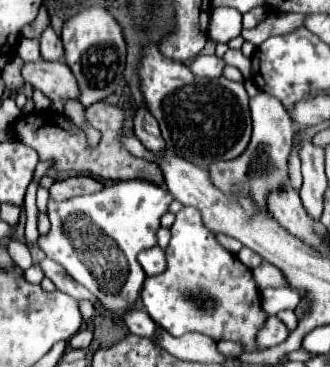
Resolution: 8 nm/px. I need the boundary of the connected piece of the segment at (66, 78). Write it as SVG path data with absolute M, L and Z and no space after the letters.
M28 62L22 68L22 76L26 82L30 82L36 90L44 92L52 100L54 112L62 114L64 102L70 98L78 100L80 96L78 82L66 62Z

